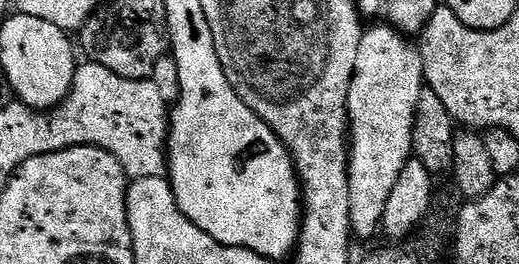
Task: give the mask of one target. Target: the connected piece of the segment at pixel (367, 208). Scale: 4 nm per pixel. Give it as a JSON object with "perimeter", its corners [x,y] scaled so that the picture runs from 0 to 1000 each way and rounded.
{"perimeter":[[[721,87],[699,121],[694,148],[694,197],[686,205],[686,269],[671,345],[671,436],[674,500],[671,561],[674,572],[674,674],[671,739],[674,742],[674,879],[684,902],[730,894],[740,830],[740,784],[748,784],[748,739],[771,678],[771,648],[794,606],[798,545],[798,439],[809,390],[817,333],[813,288],[813,205],[803,182],[782,170],[784,144],[757,95]]]}

